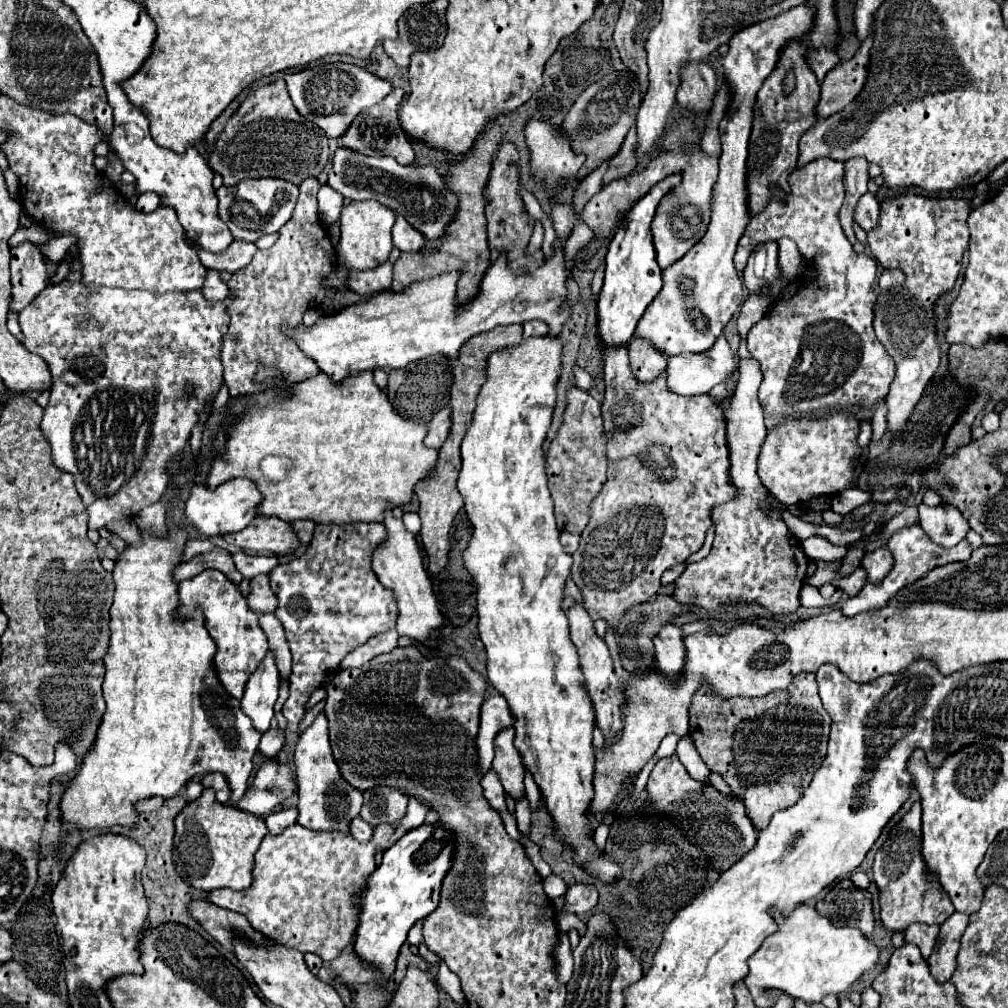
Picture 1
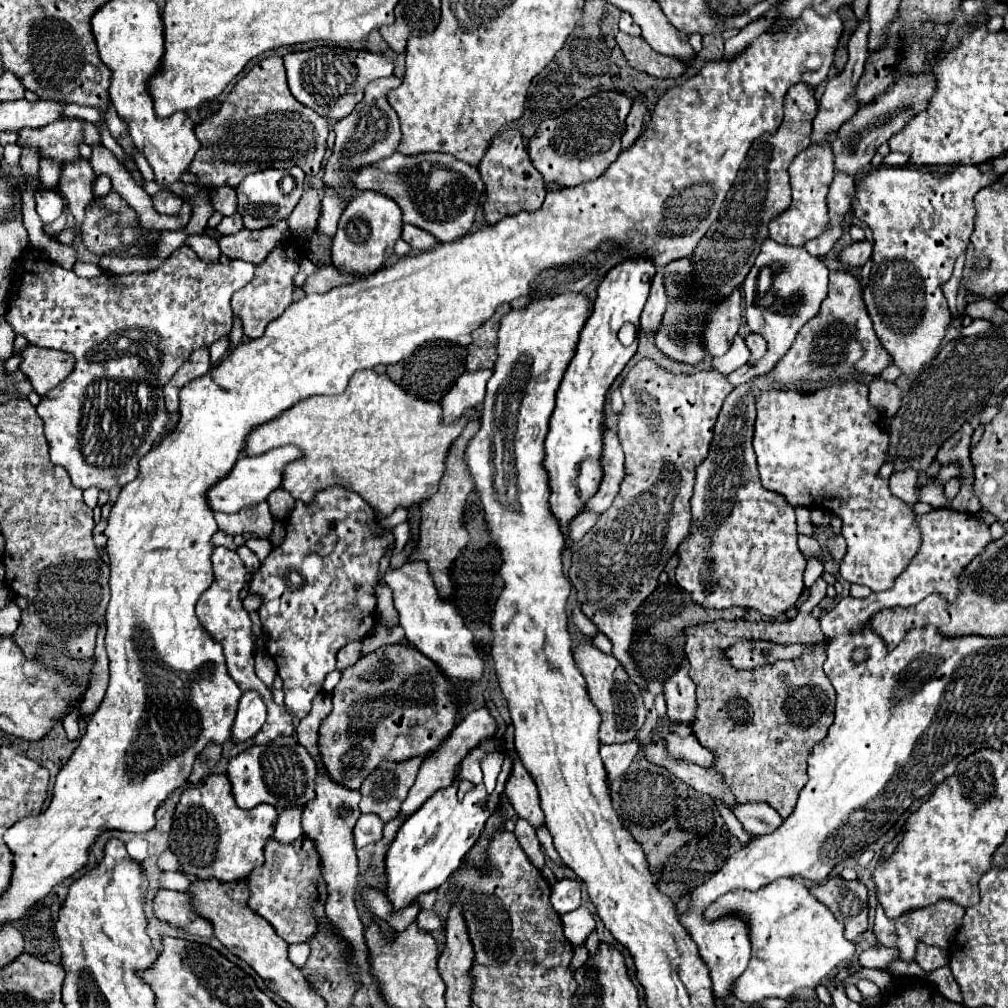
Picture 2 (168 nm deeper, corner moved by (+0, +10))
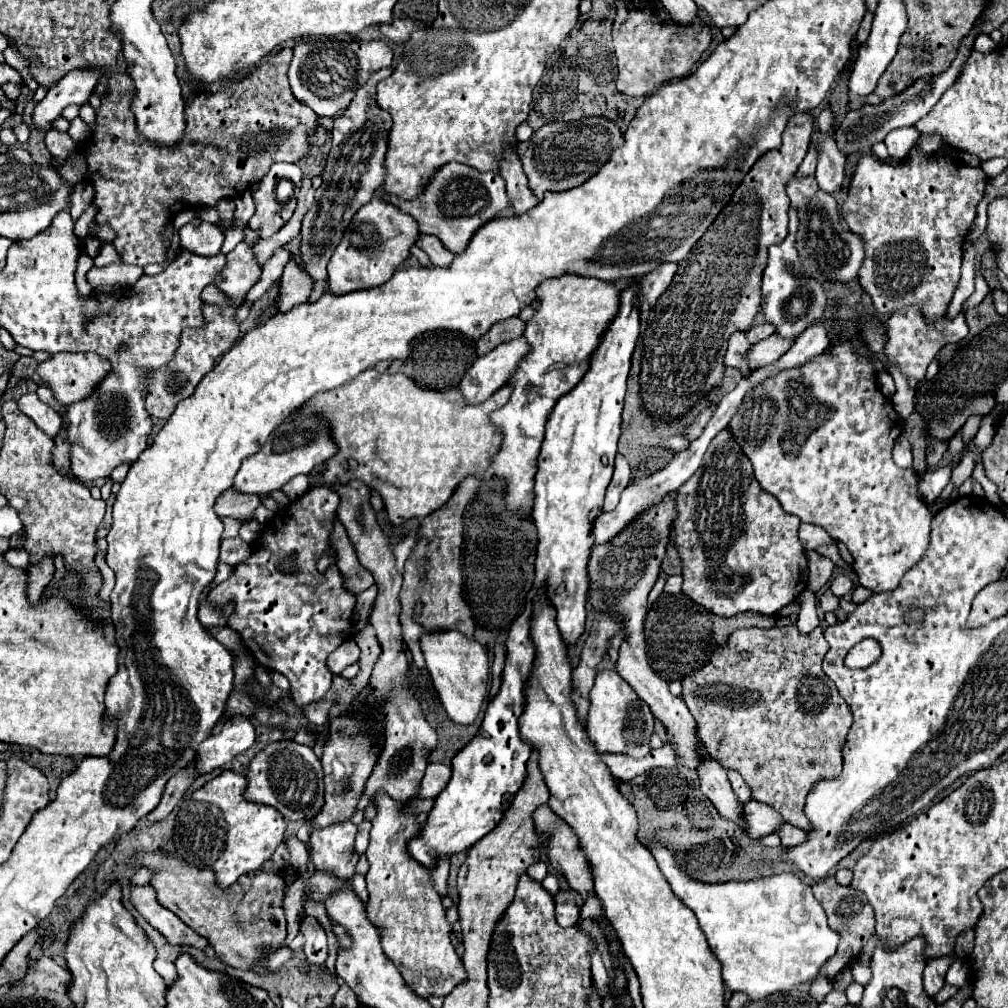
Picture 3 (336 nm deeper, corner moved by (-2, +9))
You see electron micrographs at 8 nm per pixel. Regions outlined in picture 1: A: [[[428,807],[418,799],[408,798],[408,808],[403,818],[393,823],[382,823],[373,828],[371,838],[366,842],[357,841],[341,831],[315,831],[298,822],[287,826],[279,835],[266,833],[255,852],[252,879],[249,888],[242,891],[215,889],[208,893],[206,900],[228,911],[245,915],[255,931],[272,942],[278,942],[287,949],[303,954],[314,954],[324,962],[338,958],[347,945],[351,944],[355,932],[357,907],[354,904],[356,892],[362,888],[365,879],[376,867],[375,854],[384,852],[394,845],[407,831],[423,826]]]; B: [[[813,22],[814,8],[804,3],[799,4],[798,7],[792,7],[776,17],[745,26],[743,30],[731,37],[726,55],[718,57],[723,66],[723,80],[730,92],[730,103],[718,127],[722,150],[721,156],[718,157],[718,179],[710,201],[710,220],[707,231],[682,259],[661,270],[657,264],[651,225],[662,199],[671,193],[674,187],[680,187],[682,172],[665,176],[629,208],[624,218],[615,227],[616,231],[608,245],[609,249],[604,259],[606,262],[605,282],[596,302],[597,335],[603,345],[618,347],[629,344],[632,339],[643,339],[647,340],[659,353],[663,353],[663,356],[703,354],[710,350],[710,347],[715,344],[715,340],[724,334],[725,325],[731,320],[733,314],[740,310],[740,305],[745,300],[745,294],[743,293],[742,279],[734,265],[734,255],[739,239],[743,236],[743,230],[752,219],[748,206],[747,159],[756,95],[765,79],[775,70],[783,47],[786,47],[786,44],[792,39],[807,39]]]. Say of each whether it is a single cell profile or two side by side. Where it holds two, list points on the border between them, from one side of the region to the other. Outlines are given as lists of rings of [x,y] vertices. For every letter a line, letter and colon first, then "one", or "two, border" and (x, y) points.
A: one
B: two, border (662, 270), (661, 287), (636, 322), (632, 334), (633, 338)

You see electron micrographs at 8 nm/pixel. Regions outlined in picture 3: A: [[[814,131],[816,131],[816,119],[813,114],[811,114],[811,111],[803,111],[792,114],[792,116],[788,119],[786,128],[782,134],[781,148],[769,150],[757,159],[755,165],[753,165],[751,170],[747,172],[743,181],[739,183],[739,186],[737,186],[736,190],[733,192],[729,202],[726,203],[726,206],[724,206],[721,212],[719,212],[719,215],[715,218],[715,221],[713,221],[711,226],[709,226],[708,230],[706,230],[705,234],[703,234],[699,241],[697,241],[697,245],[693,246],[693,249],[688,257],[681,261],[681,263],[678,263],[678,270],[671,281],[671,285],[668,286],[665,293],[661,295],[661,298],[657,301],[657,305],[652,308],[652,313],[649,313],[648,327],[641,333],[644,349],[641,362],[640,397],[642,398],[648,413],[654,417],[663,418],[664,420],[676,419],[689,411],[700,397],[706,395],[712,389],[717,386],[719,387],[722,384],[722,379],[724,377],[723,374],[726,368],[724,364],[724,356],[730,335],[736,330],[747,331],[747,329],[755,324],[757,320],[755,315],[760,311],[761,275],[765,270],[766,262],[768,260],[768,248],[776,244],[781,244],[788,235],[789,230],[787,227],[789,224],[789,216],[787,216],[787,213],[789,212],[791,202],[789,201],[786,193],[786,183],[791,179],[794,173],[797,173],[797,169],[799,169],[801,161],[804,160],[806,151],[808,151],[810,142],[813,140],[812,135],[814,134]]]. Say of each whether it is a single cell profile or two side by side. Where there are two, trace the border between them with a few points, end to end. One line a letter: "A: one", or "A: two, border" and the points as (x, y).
A: one

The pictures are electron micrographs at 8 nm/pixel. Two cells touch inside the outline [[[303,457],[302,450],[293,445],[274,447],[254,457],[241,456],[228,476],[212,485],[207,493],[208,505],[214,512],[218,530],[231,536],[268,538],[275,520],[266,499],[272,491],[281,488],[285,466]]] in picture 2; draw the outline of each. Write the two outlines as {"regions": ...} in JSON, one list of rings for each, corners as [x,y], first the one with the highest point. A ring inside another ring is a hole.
{"regions":[[[[293,445],[274,447],[274,449],[269,449],[262,455],[254,457],[241,456],[228,476],[212,485],[211,489],[208,490],[208,505],[211,506],[213,512],[231,514],[248,507],[248,505],[256,505],[261,501],[266,501],[272,491],[281,488],[285,466],[303,457],[302,450]]],[[[266,501],[239,509],[235,513],[214,512],[218,530],[231,536],[255,536],[268,538],[273,531],[275,520]]]]}

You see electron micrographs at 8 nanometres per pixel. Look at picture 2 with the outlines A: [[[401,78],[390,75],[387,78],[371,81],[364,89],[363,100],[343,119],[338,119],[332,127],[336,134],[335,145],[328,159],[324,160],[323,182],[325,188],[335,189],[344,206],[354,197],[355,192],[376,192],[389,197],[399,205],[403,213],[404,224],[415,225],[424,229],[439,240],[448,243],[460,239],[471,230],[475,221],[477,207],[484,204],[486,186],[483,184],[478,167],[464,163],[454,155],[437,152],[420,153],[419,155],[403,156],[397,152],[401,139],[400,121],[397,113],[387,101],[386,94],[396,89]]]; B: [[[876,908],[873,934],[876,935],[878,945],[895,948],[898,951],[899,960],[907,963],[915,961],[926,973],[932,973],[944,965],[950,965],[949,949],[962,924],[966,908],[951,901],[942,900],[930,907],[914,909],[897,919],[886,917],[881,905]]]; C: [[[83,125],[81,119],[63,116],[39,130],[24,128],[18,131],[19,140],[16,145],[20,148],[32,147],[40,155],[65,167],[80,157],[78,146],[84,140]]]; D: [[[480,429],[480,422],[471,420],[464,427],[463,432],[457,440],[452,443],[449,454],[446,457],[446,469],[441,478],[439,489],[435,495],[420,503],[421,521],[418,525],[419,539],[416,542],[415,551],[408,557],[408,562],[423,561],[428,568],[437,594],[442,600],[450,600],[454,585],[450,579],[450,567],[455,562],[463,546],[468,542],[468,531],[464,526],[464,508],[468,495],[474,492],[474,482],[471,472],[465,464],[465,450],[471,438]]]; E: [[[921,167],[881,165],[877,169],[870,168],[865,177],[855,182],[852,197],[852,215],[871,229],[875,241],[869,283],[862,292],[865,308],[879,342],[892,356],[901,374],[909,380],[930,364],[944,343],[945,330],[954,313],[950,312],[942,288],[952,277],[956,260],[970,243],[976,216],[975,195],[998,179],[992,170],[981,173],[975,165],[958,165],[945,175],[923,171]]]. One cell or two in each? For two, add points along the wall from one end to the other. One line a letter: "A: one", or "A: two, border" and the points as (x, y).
A: two, border (396, 152), (359, 169), (352, 176), (352, 183), (356, 191)
B: two, border (948, 950), (921, 942), (915, 949), (915, 960)
C: one
D: one
E: one

